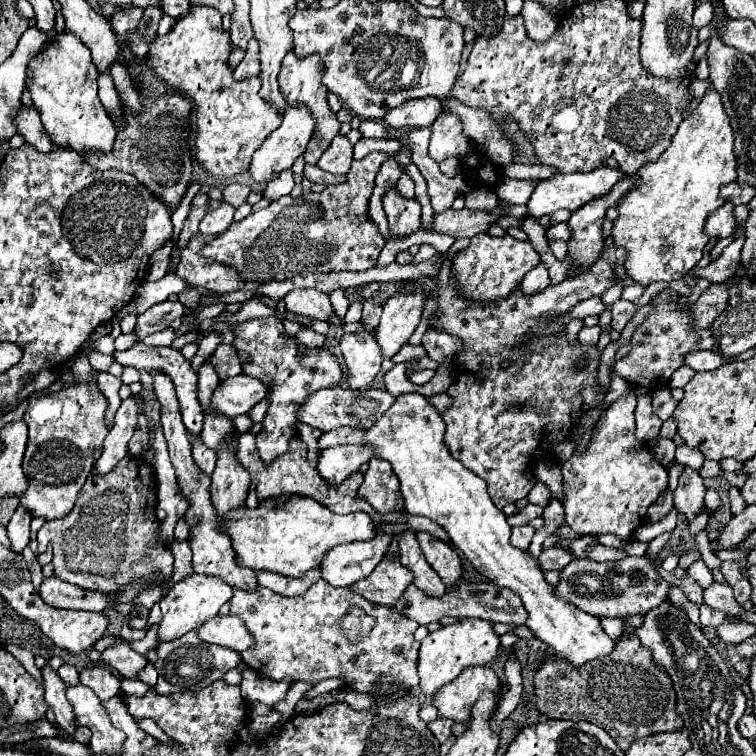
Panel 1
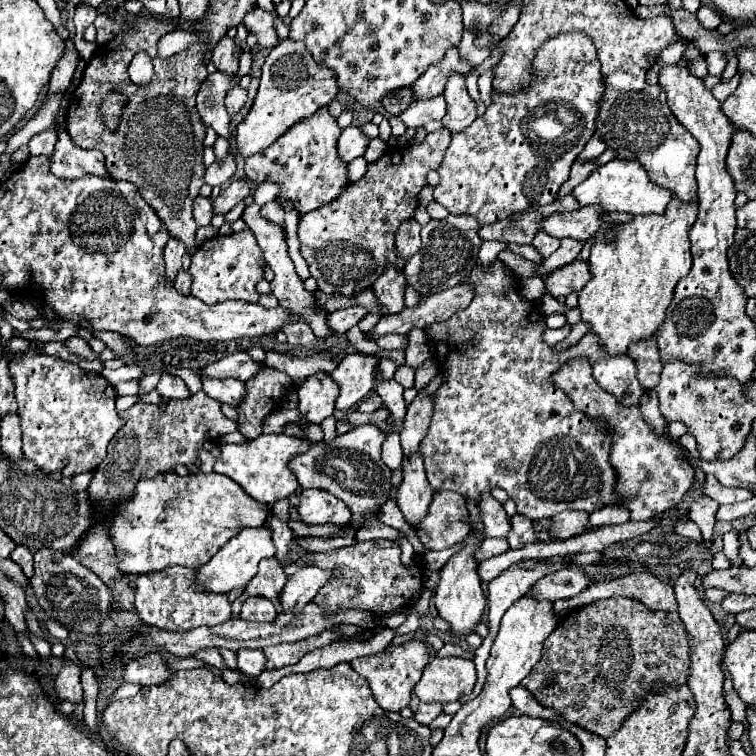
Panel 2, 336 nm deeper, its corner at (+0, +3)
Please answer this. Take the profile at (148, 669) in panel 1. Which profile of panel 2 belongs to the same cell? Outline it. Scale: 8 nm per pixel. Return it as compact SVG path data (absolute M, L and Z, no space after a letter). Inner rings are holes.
M161 654L135 658L125 666L125 682L149 686L149 684L163 684L171 678L171 670L167 662L161 658Z

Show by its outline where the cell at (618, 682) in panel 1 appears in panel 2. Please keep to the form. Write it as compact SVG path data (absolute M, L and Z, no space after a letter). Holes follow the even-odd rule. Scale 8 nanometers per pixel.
M607 598L573 610L559 620L559 626L543 642L541 660L523 678L523 686L539 704L555 710L565 720L585 728L601 738L613 736L623 720L645 700L647 694L663 686L681 686L687 682L689 640L681 628L677 612L653 612L633 598Z

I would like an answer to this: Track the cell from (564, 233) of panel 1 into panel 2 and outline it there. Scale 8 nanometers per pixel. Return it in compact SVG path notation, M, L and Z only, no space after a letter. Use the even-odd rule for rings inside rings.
M561 240L561 246L547 259L545 259L537 270L537 276L542 277L554 269L563 268L579 258L583 244L577 244L577 240Z

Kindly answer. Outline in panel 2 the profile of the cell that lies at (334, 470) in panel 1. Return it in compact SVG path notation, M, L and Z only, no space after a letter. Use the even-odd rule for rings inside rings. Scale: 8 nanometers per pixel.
M303 490L299 496L299 520L305 524L349 524L351 512L337 500L335 496L329 496L329 492L317 492L317 490Z

